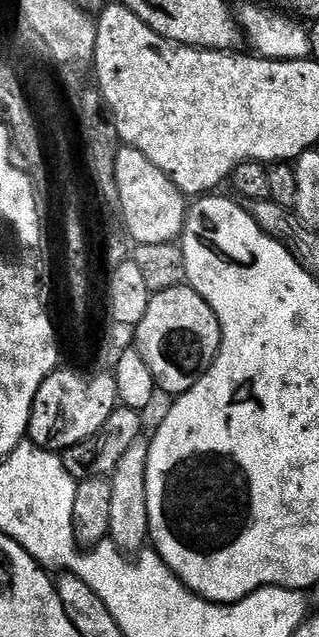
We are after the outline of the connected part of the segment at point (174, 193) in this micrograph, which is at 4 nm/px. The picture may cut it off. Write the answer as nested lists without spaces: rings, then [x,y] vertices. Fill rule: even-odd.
[[[122,146],[117,153],[115,163],[115,181],[118,183],[119,199],[122,209],[120,218],[125,218],[123,224],[130,240],[134,244],[143,243],[173,243],[185,230],[187,214],[187,199],[141,151],[134,147]]]

